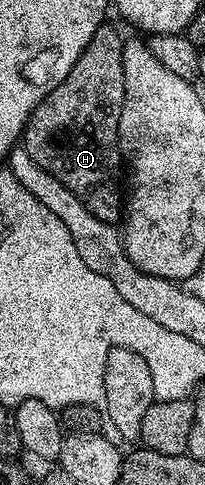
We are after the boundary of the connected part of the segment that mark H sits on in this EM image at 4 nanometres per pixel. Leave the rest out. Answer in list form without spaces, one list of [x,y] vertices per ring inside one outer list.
[[[102,25],[95,33],[95,37],[91,37],[91,41],[87,41],[87,49],[83,49],[79,61],[75,61],[75,65],[71,65],[71,73],[67,73],[67,77],[63,77],[63,81],[59,85],[55,85],[55,89],[51,89],[51,93],[47,93],[45,100],[31,113],[31,117],[25,126],[23,146],[25,152],[35,161],[35,165],[39,165],[47,173],[51,173],[64,187],[71,189],[71,193],[75,193],[75,197],[79,197],[81,204],[95,217],[99,217],[99,221],[117,225],[120,224],[123,219],[123,191],[121,195],[123,156],[117,130],[119,129],[119,121],[121,120],[121,110],[125,104],[125,78],[123,77],[123,49],[125,45],[123,42],[123,35],[120,35],[115,28],[109,26],[110,25]]]

